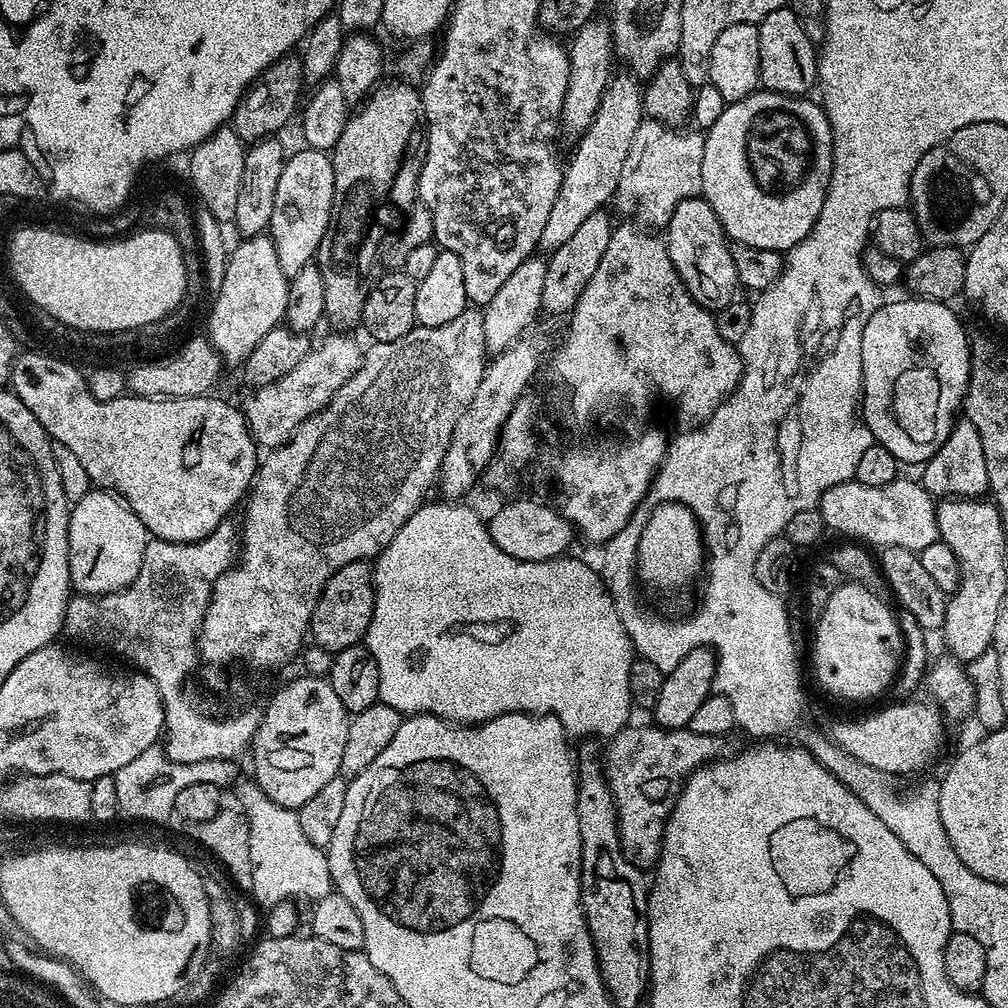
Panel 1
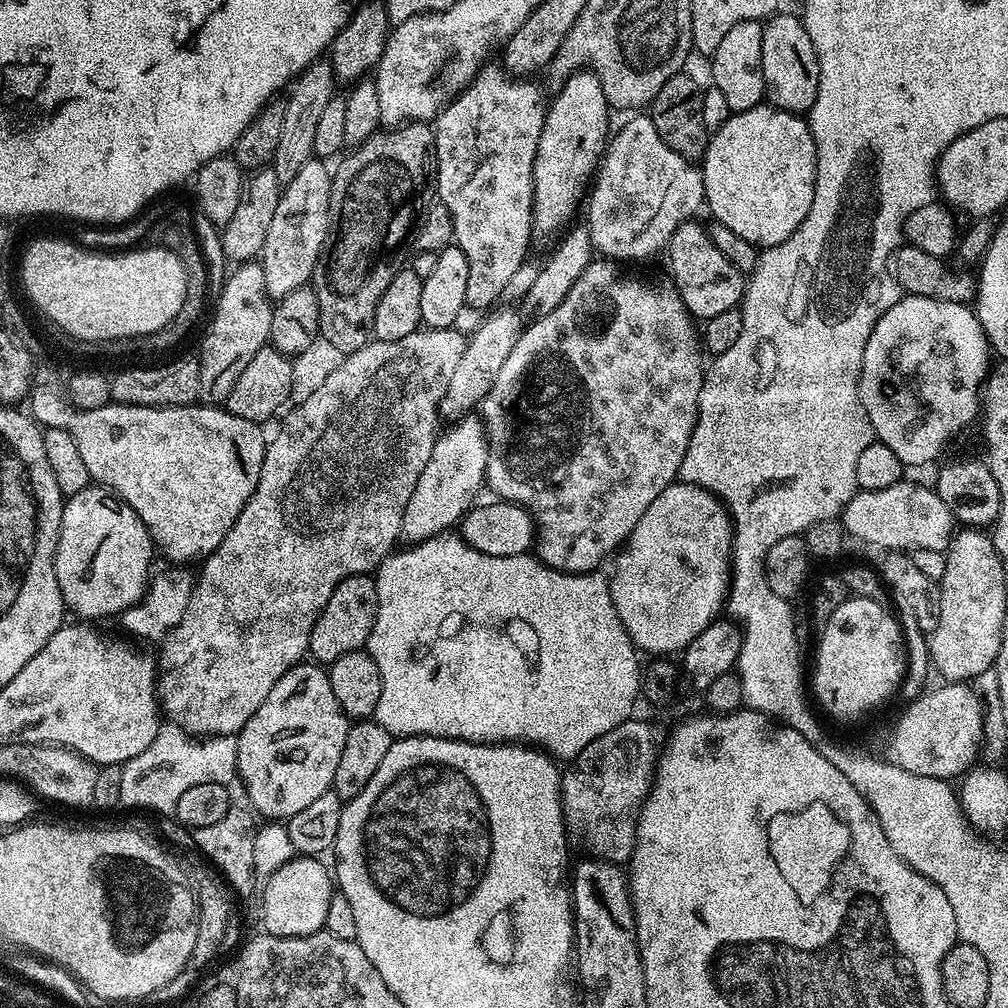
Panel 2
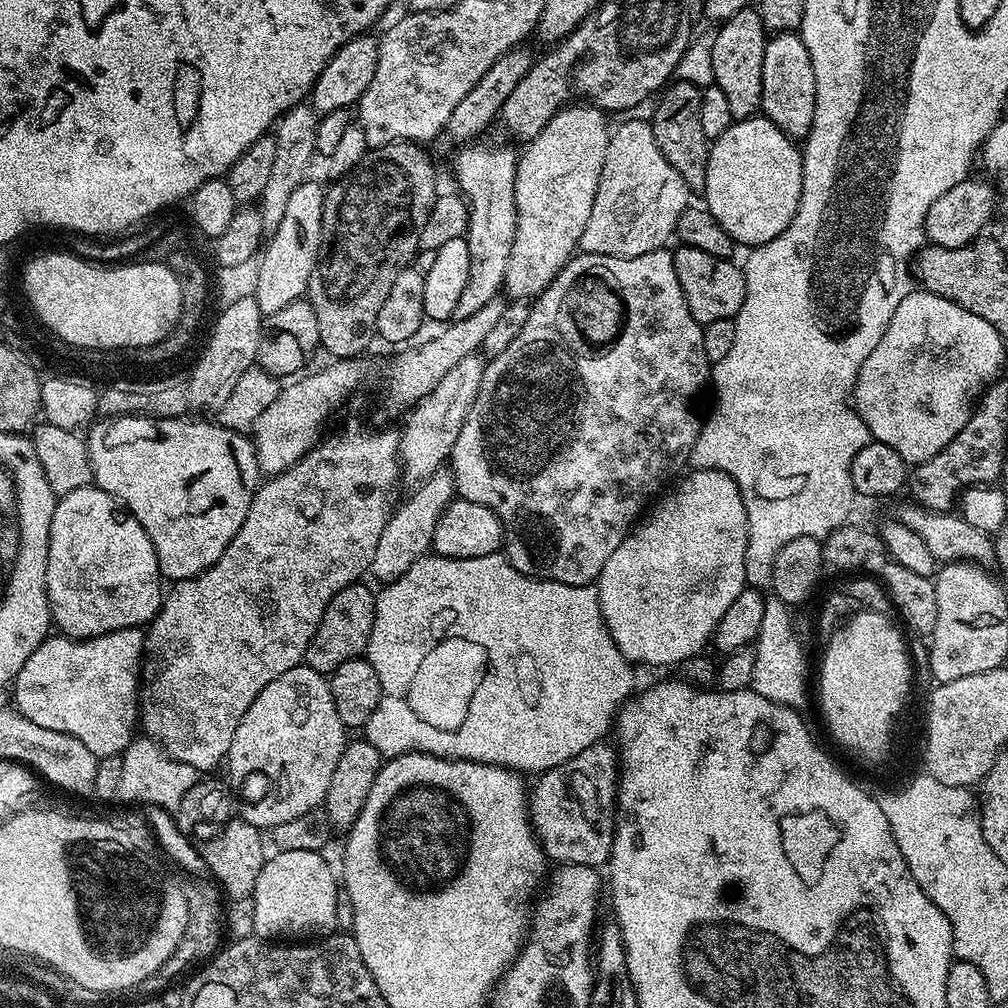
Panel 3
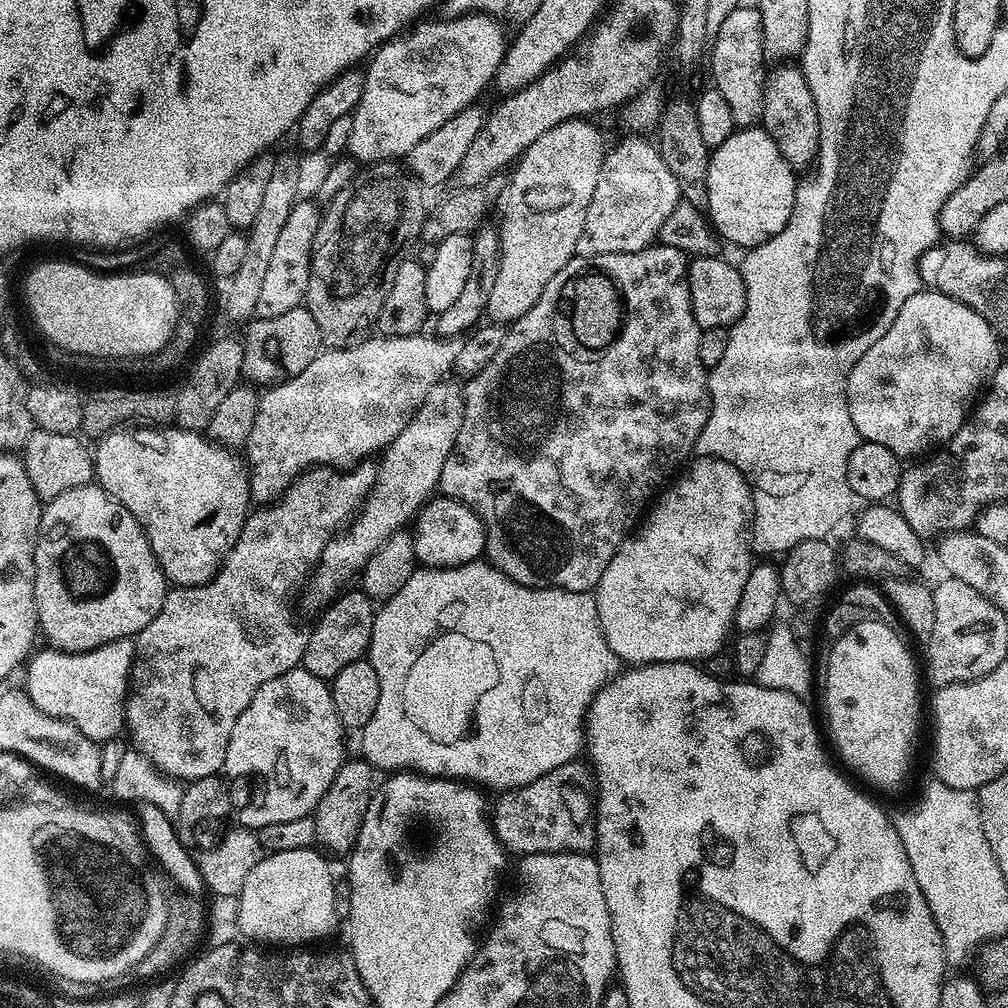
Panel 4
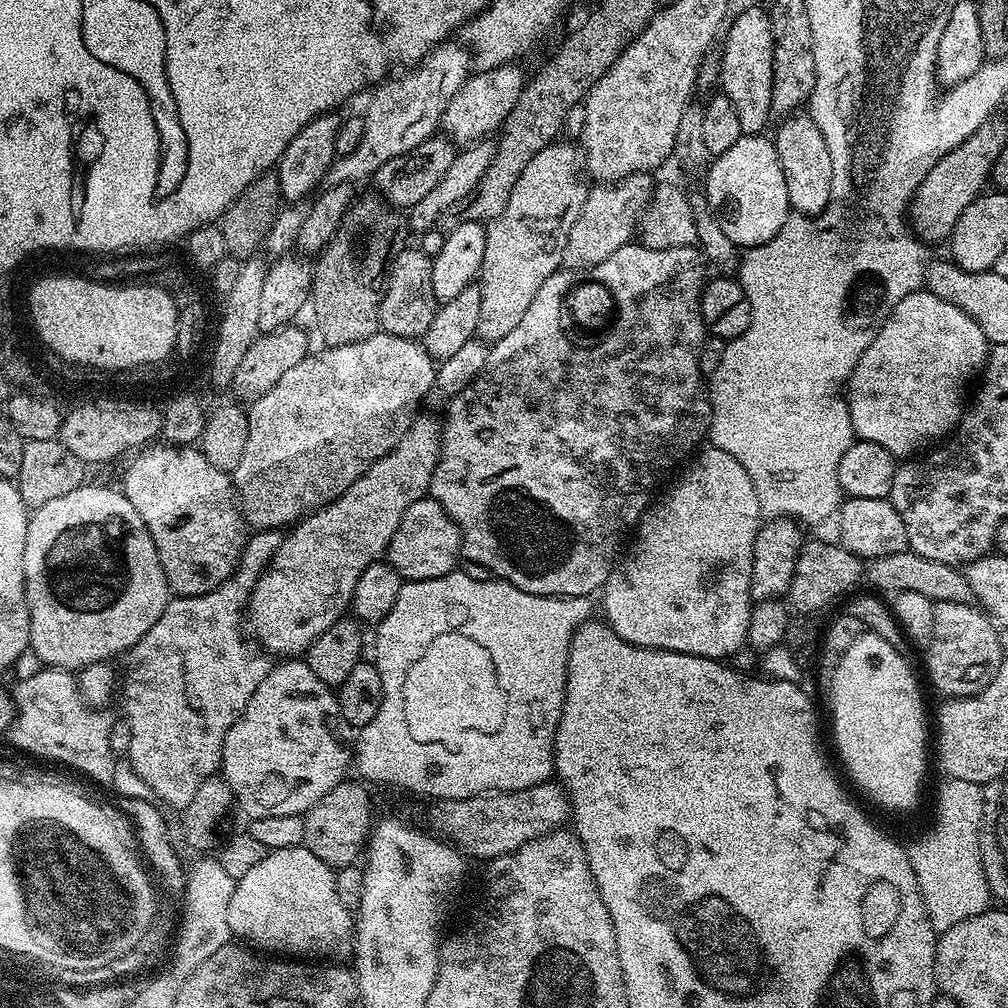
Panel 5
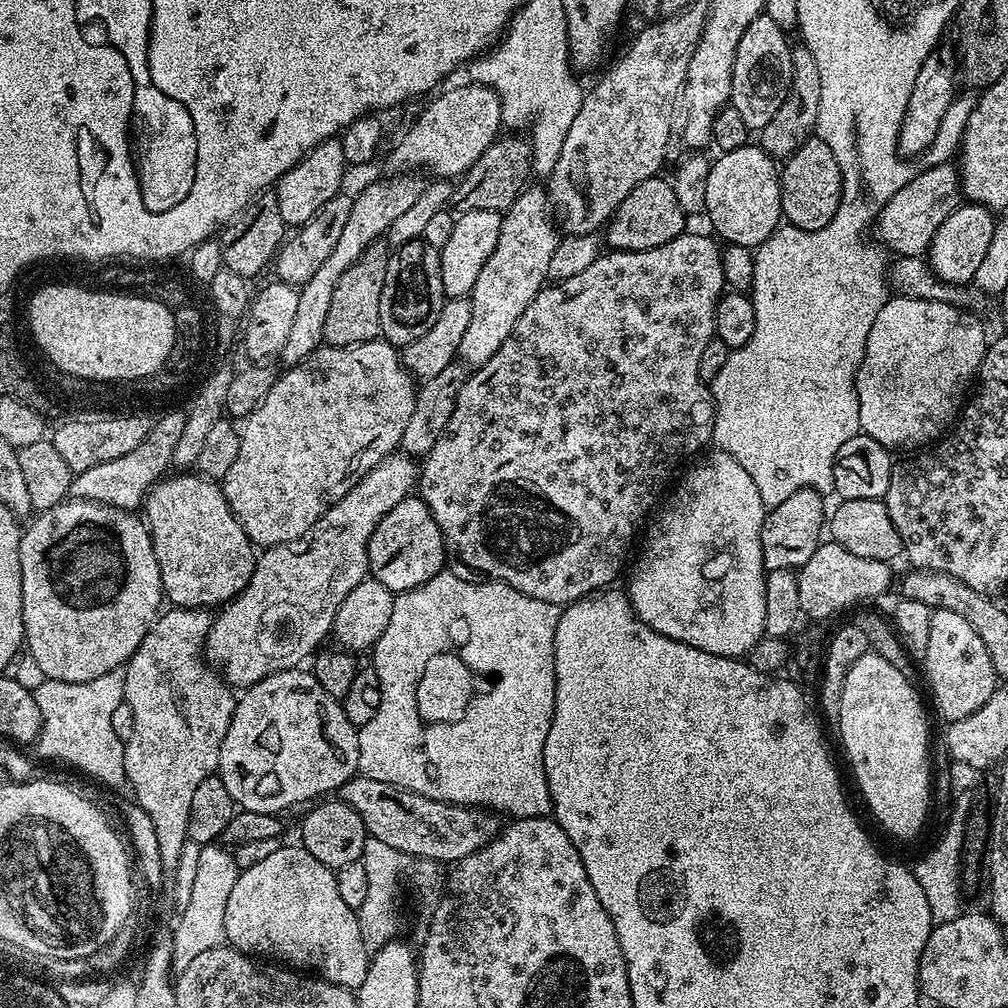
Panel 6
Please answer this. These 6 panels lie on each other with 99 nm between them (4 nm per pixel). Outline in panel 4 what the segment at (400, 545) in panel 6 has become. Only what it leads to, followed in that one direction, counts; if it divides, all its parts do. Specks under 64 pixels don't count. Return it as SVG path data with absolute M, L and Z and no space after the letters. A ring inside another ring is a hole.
M443 494L437 495L435 498L429 498L422 505L414 517L410 535L417 561L426 568L457 568L460 564L470 564L479 561L484 556L483 522L474 514L474 510L470 510L462 502L458 502L454 498Z

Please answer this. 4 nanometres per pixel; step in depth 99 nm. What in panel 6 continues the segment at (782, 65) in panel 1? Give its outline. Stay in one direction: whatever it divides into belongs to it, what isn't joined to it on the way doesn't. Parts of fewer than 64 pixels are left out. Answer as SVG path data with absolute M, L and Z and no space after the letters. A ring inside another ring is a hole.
M810 138L794 150L792 156L783 161L779 169L780 177L780 210L783 219L802 230L817 232L822 230L834 218L842 198L842 170L834 150L826 146L819 138Z

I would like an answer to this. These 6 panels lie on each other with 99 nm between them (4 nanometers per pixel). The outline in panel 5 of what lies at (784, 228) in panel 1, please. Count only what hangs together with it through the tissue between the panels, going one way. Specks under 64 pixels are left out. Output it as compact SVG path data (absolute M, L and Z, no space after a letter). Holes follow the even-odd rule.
M757 134L754 136L740 136L726 154L715 157L708 164L706 176L708 181L702 185L702 191L708 198L708 205L718 222L722 226L722 234L730 238L737 248L747 250L757 248L759 244L770 242L778 230L782 230L784 223L788 221L790 209L788 207L788 195L786 194L786 178L782 178L782 166L778 162L775 143L771 139L767 140L767 135Z

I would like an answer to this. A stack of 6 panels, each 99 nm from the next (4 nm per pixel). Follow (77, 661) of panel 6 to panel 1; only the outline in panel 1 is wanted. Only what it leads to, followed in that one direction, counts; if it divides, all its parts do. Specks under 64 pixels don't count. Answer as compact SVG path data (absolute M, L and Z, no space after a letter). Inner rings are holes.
M93 490L75 501L68 514L68 557L72 587L81 596L105 596L138 578L150 534L134 510L115 492Z

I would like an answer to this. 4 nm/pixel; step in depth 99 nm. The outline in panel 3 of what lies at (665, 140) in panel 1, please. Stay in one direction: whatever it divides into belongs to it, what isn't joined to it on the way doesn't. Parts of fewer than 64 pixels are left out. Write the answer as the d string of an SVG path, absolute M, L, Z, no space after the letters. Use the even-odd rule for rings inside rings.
M647 119L628 120L625 124L615 125L608 138L606 162L602 166L602 178L598 182L598 194L594 194L594 206L586 230L582 230L580 252L606 254L607 256L637 256L655 248L665 247L673 239L676 223L683 212L690 207L690 193L682 174L666 162L662 150L658 150L652 133L652 125Z

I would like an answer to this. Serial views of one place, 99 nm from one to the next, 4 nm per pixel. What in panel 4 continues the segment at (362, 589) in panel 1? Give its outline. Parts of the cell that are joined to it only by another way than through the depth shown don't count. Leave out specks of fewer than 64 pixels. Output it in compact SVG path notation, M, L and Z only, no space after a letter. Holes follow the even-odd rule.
M345 590L319 613L320 621L308 632L302 667L310 674L331 682L350 662L365 659L372 641L376 608L363 590Z

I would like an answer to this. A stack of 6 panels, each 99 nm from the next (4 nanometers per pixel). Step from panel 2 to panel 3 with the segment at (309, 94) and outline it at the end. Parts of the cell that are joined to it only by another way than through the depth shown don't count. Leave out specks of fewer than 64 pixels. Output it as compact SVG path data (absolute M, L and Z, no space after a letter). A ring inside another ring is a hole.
M305 102L302 104L295 104L289 112L284 113L280 117L278 123L274 128L274 135L276 137L276 145L278 151L274 154L274 163L270 166L270 179L266 181L266 190L262 190L258 201L258 207L262 214L262 226L265 233L272 233L278 230L278 222L282 222L282 214L286 210L286 206L290 203L290 194L294 194L294 190L298 190L298 186L304 183L306 173L304 171L308 168L308 159L314 156L316 152L316 122L318 113L314 111L311 103Z

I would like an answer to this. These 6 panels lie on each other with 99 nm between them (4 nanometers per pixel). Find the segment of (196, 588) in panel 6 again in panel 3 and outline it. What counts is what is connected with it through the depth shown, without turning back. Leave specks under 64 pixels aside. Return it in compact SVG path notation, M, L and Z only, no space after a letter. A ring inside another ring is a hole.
M122 416L113 420L104 418L99 421L101 424L99 422L93 423L86 432L86 443L90 454L90 462L92 463L92 479L95 487L106 490L115 500L119 500L128 509L130 515L143 526L154 546L154 554L158 558L161 577L168 579L169 576L169 581L172 582L194 578L205 572L210 566L214 566L214 562L218 562L218 558L222 558L222 550L226 550L226 546L230 546L234 534L238 534L242 522L246 522L250 502L262 480L262 473L256 457L255 443L245 433L230 430L211 419L208 419L209 421L188 419L158 420L151 416Z

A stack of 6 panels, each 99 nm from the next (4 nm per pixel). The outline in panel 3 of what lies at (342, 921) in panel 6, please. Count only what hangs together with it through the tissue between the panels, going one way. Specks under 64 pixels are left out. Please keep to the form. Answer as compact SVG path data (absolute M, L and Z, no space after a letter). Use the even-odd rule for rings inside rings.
M310 850L277 851L264 861L257 884L250 897L254 906L255 935L273 942L292 942L297 938L323 938L337 927L335 918L335 896L338 889L338 876L323 860L320 852Z

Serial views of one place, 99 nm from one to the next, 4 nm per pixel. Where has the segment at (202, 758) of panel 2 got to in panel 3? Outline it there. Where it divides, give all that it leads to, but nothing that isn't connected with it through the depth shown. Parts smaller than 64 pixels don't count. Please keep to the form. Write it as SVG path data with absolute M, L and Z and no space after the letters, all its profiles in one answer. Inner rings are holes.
M135 737L122 753L122 758L121 780L117 796L119 801L144 802L145 805L158 806L175 813L179 803L182 802L183 795L196 784L198 779L196 768L188 763L178 762L152 737Z

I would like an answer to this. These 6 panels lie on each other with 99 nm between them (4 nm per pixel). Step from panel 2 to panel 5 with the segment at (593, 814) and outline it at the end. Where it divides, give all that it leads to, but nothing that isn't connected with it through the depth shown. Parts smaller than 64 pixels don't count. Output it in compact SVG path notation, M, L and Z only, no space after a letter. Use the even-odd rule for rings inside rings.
M558 782L513 792L483 792L461 800L437 800L431 806L431 827L443 839L455 844L465 857L477 856L481 862L510 854L534 838L563 829L570 820L568 795Z

